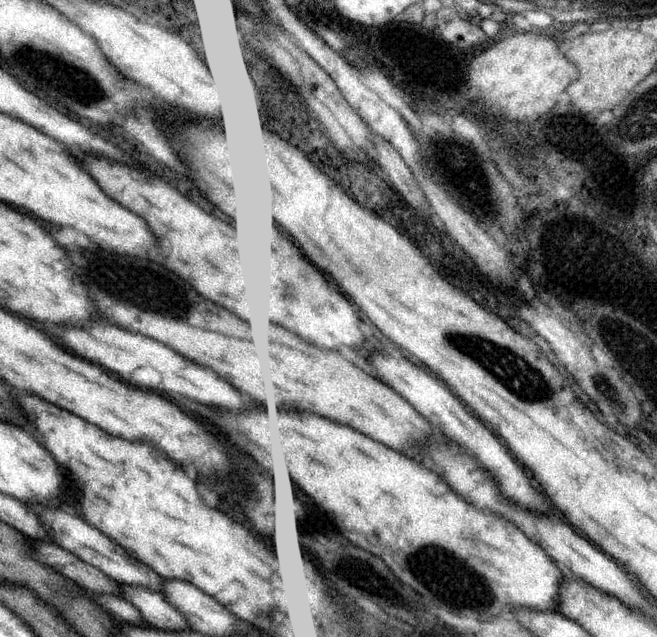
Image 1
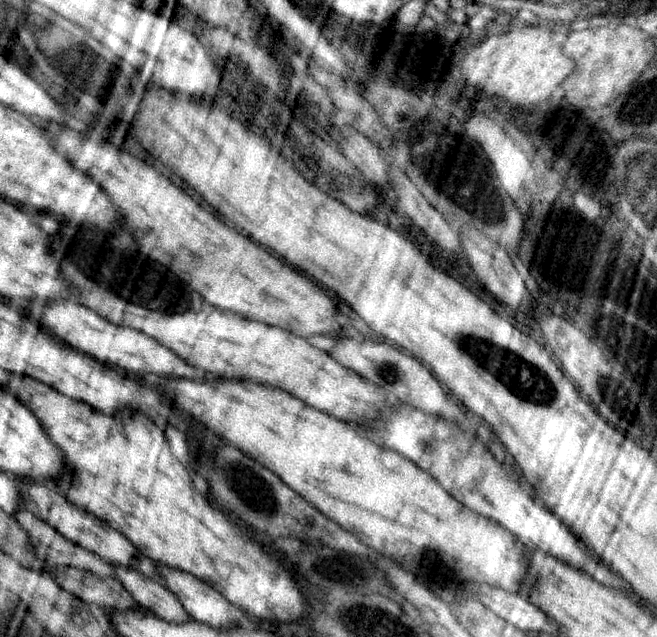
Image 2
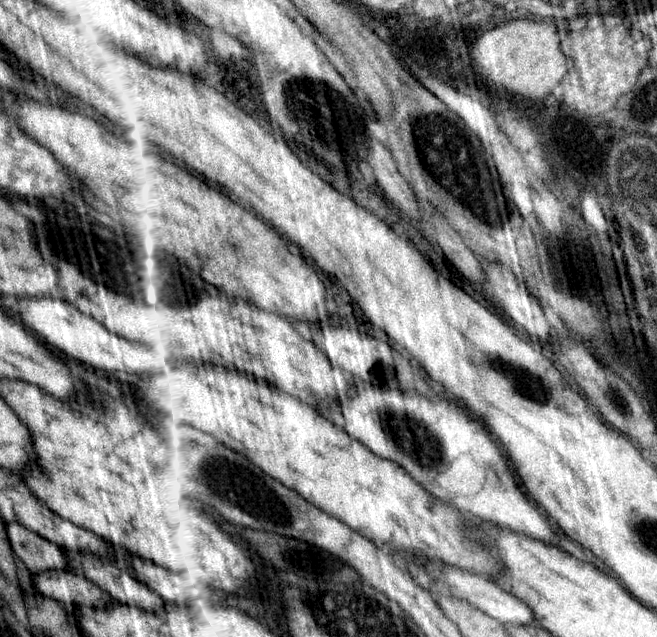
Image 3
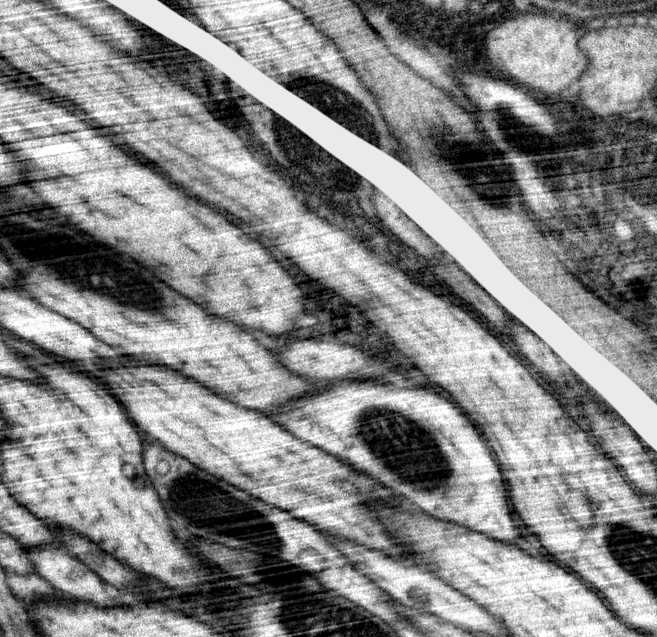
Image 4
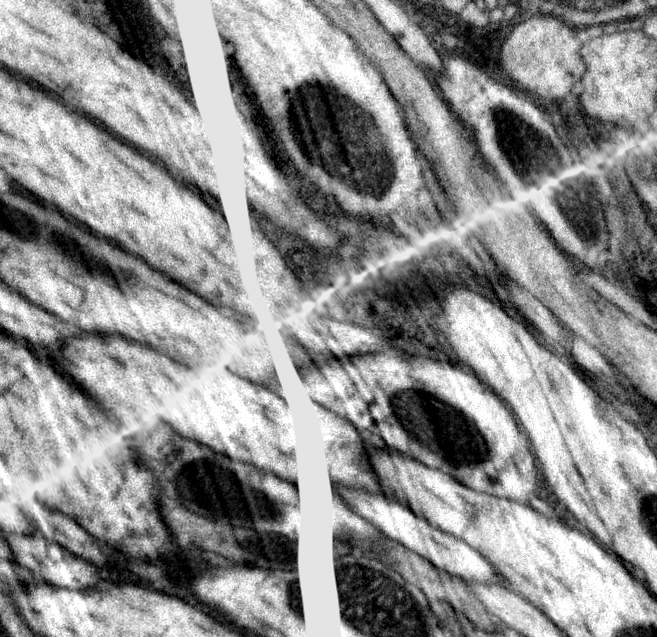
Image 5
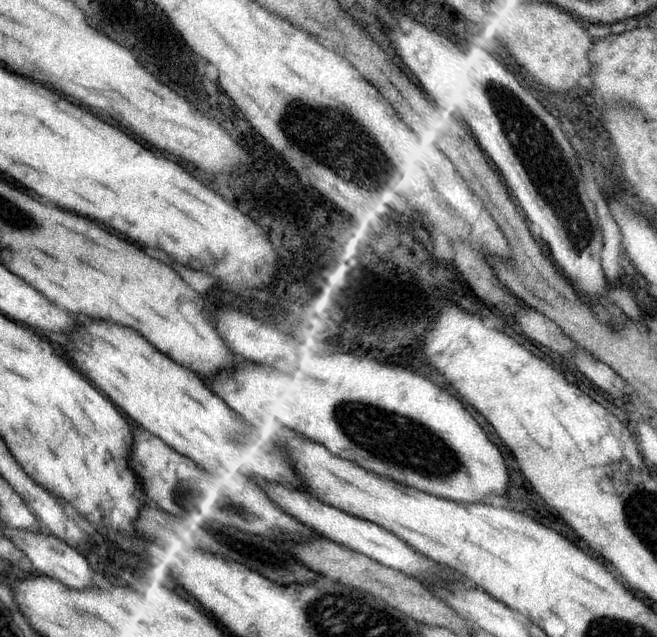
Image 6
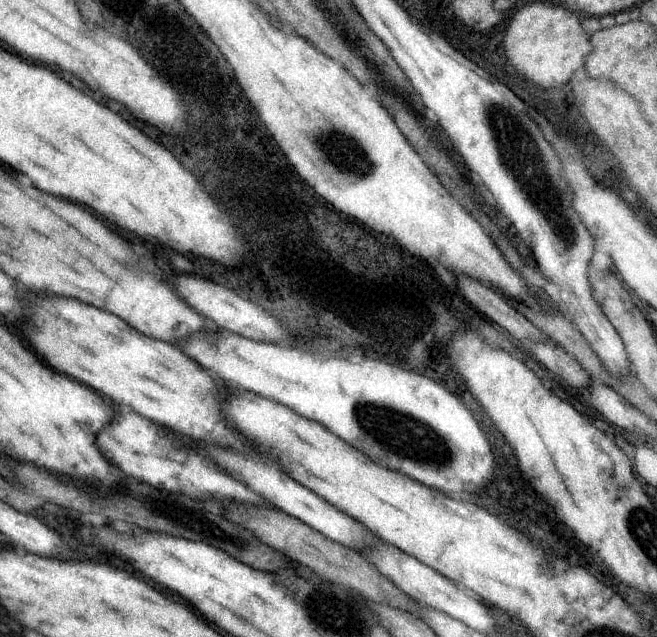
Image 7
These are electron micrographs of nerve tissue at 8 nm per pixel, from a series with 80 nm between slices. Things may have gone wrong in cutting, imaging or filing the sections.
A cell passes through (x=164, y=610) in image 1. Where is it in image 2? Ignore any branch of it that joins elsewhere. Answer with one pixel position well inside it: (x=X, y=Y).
(x=150, y=594)

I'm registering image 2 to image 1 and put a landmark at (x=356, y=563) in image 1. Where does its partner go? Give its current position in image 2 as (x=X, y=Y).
(x=353, y=561)

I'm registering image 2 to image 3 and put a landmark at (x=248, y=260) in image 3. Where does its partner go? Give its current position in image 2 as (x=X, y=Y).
(x=239, y=275)

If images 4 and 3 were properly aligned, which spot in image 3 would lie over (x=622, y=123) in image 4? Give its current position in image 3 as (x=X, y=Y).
(x=612, y=124)

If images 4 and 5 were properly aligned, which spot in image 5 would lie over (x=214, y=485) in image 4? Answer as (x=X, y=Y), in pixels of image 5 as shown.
(x=238, y=469)

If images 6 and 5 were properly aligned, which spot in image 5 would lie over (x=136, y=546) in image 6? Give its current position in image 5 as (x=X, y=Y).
(x=127, y=537)

